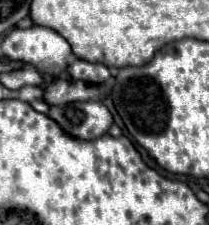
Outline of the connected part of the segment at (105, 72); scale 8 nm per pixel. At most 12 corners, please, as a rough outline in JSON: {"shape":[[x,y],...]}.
{"shape":[[76,58],[68,72],[76,80],[102,84],[110,70],[100,62]]}

